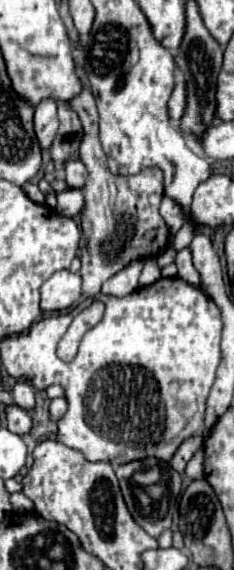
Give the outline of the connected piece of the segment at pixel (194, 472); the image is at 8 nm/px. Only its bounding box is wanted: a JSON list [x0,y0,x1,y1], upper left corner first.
[185,451,203,479]

